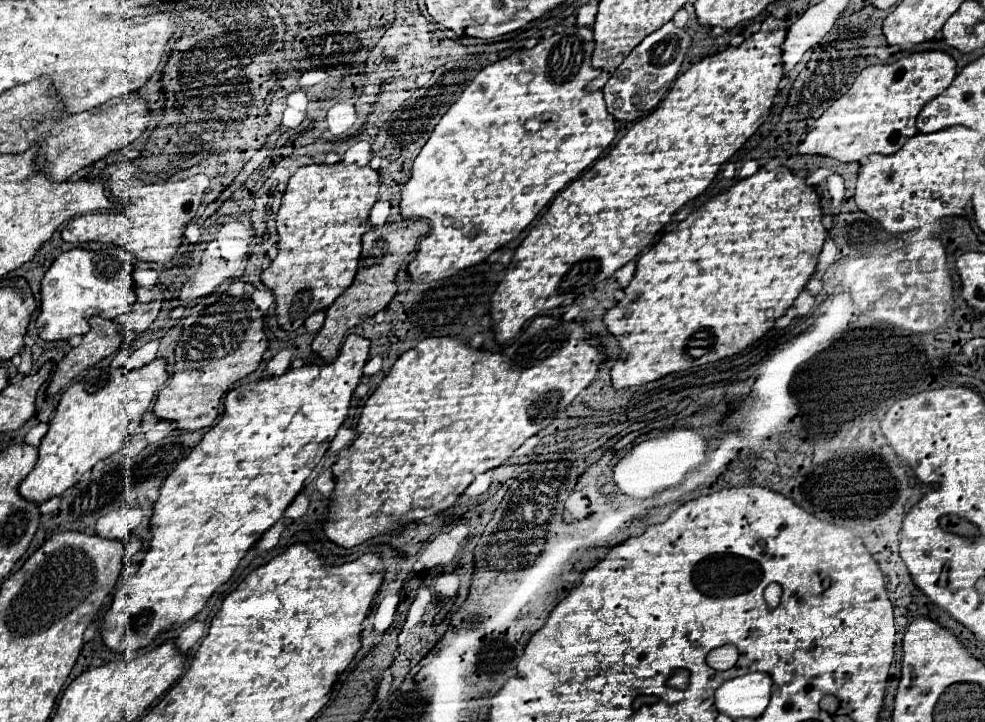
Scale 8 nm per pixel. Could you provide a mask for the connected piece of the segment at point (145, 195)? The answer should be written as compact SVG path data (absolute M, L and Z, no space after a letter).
M111 163L101 171L101 177L111 178L111 192L127 204L123 213L91 213L73 217L61 229L61 237L67 243L103 241L125 247L133 257L141 261L155 261L165 265L183 243L183 225L197 217L197 209L203 191L209 185L207 175L193 175L181 181L145 183L139 179L139 171L133 163Z

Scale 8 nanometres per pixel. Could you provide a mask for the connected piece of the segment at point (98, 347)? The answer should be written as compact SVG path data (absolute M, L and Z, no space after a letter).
M91 317L89 319L89 333L83 335L83 341L79 347L71 349L57 365L51 383L47 387L47 395L55 395L65 385L69 385L83 369L93 367L97 361L101 361L107 355L113 355L123 345L123 331L117 321L103 319L103 317Z

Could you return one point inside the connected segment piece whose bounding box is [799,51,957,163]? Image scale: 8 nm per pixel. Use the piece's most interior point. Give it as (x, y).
(877, 115)

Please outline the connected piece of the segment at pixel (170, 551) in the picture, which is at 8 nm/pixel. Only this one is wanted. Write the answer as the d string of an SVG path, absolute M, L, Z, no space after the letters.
M351 333L345 339L339 357L331 363L289 369L279 377L261 379L227 393L221 421L205 433L189 457L185 457L161 485L151 517L151 547L139 571L117 591L111 609L103 619L101 635L109 649L123 653L149 645L163 629L195 617L207 599L231 579L249 547L283 517L283 511L301 493L305 479L333 441L347 417L351 395L363 377L369 345L369 339Z

